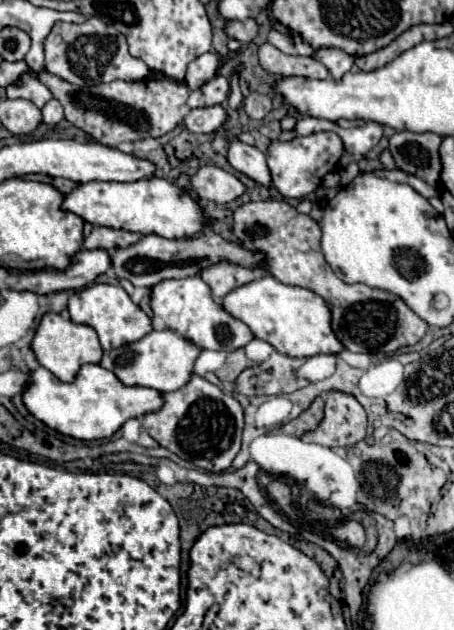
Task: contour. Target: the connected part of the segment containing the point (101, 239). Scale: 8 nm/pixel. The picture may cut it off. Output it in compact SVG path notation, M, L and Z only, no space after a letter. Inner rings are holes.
M94 227L92 233L84 239L84 247L86 249L106 249L112 251L116 247L128 247L132 243L136 243L142 235L140 233L132 233L132 231L116 231L116 229L108 229L108 227Z

